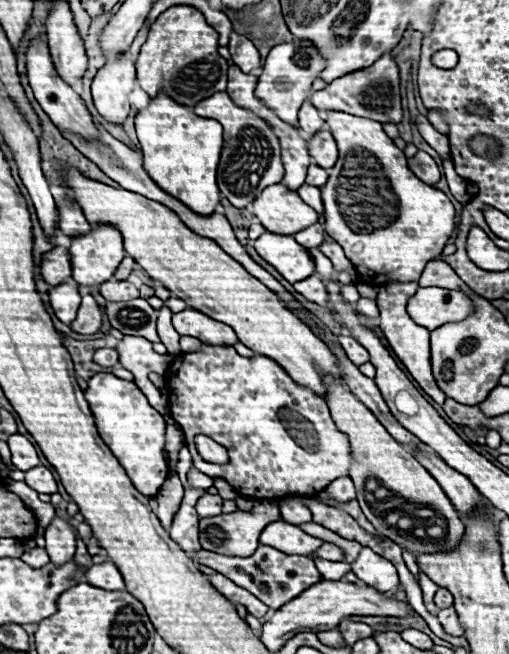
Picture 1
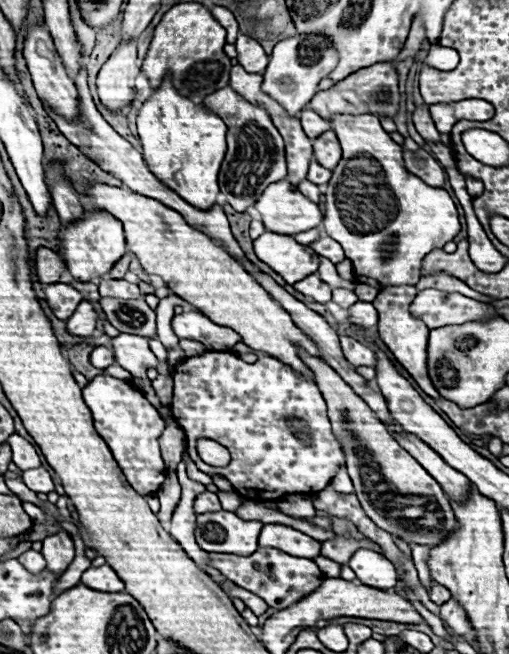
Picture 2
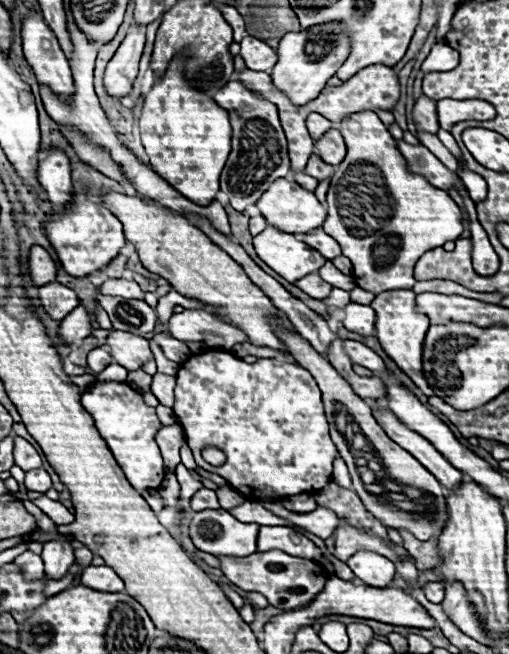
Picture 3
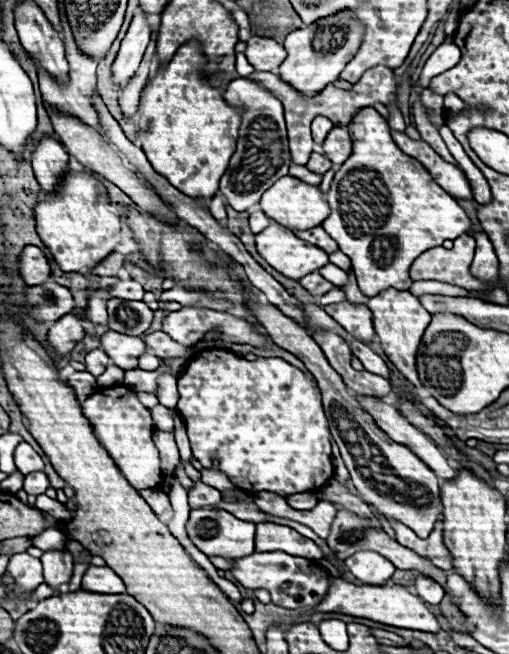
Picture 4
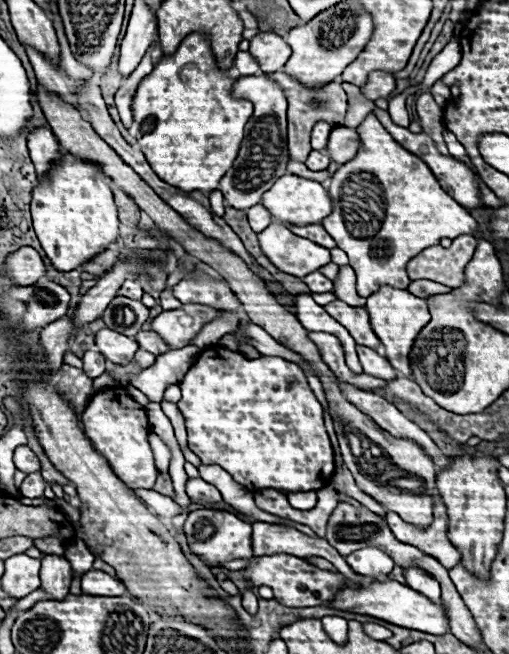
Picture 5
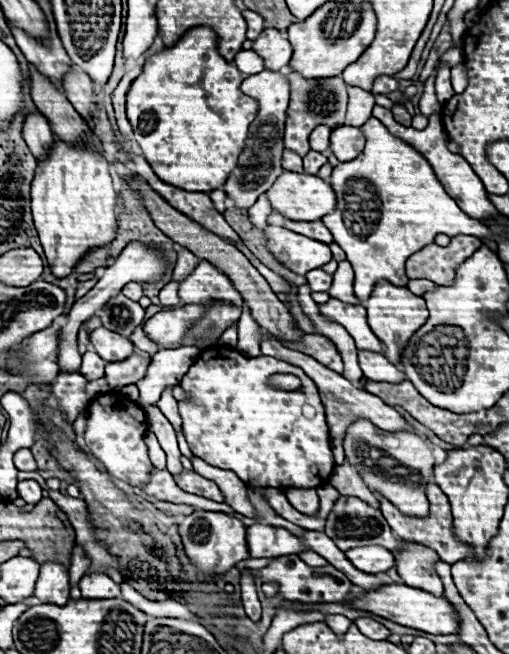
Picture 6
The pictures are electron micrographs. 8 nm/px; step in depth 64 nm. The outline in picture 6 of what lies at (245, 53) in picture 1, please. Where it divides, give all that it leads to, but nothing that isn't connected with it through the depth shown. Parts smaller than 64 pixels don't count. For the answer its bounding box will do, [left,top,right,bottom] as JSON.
[254,28,292,70]

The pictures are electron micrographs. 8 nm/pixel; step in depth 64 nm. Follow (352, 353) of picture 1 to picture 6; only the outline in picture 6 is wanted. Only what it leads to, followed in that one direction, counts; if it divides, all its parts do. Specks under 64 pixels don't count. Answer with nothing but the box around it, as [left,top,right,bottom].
[358,352,404,384]

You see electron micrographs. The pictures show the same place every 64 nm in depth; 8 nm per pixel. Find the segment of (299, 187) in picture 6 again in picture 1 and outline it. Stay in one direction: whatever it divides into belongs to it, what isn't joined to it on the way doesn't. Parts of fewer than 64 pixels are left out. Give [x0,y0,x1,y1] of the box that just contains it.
[252,184,318,234]

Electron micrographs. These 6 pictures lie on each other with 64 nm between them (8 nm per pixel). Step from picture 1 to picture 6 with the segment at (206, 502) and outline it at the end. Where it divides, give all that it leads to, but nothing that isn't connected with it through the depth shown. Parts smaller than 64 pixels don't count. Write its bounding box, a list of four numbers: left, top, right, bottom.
[176,470,224,502]

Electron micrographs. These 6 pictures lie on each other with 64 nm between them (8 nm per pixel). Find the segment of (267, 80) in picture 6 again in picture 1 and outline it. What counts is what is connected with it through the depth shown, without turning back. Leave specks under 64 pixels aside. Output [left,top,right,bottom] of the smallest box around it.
[194,92,284,208]

